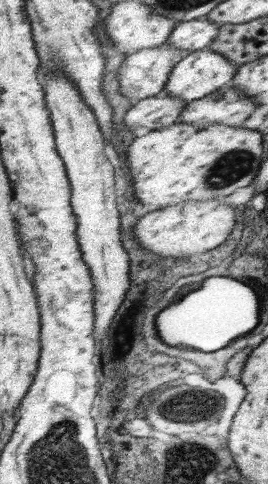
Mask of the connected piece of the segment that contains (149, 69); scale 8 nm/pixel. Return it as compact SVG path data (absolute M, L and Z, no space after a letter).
M164 43L155 49L142 49L126 56L118 69L119 90L129 98L132 106L164 91L170 74L191 52Z

